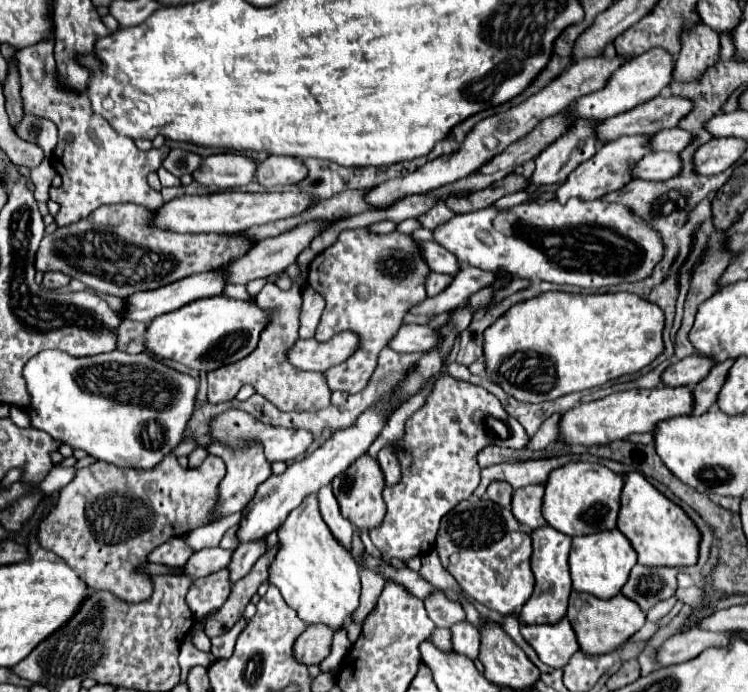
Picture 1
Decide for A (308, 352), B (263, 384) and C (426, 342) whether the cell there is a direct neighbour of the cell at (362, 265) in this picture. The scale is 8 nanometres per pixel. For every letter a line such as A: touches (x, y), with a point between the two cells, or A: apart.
A: touches (333, 336)
B: touches (326, 382)
C: touches (394, 335)

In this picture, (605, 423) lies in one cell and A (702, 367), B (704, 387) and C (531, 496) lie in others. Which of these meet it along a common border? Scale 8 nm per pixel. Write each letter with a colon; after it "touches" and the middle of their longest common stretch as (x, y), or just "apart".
A: touches (676, 386)
B: touches (693, 399)
C: apart

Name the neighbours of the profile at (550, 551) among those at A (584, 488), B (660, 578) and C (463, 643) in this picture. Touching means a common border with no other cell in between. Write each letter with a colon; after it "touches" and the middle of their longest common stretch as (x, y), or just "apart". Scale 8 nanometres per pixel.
A: touches (559, 531)
B: apart
C: apart

